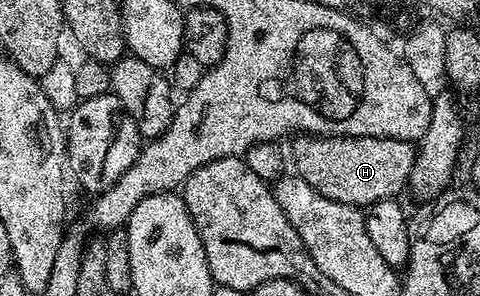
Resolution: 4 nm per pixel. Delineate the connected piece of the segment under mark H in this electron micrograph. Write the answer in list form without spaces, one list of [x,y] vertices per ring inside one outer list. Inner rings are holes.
[[[298,134],[293,137],[294,160],[292,156],[292,168],[297,175],[312,186],[324,198],[332,198],[341,204],[353,204],[355,208],[362,210],[371,204],[381,200],[395,199],[398,191],[405,189],[410,182],[412,166],[414,165],[415,145],[409,140],[393,140],[392,138],[380,138],[379,136],[311,136]]]

